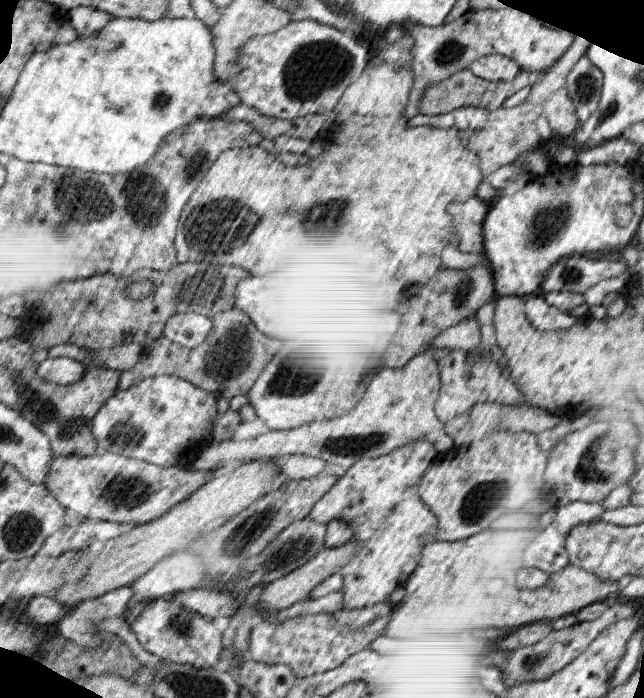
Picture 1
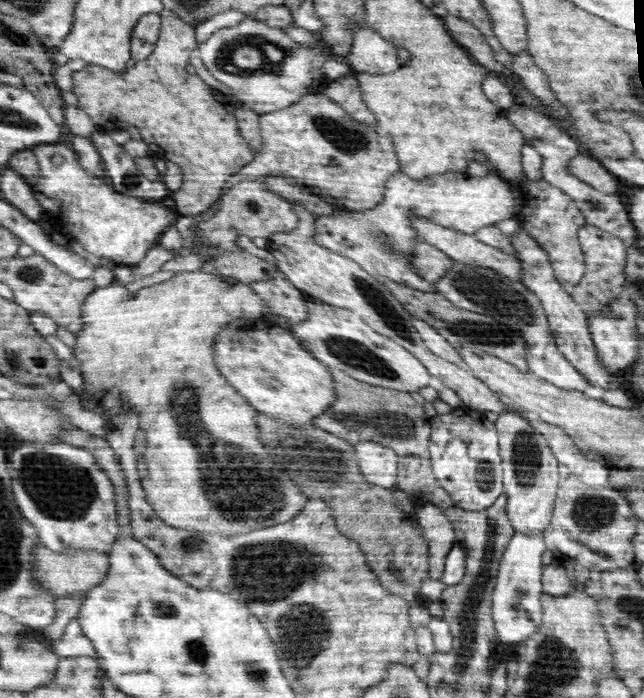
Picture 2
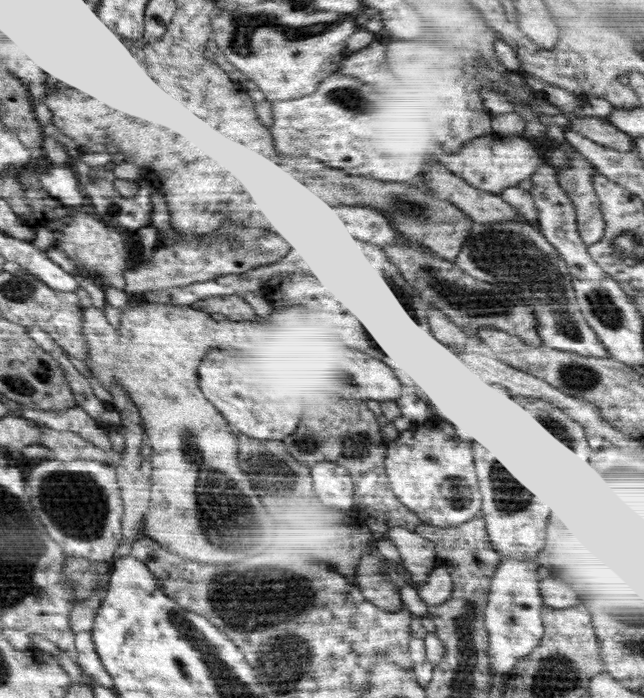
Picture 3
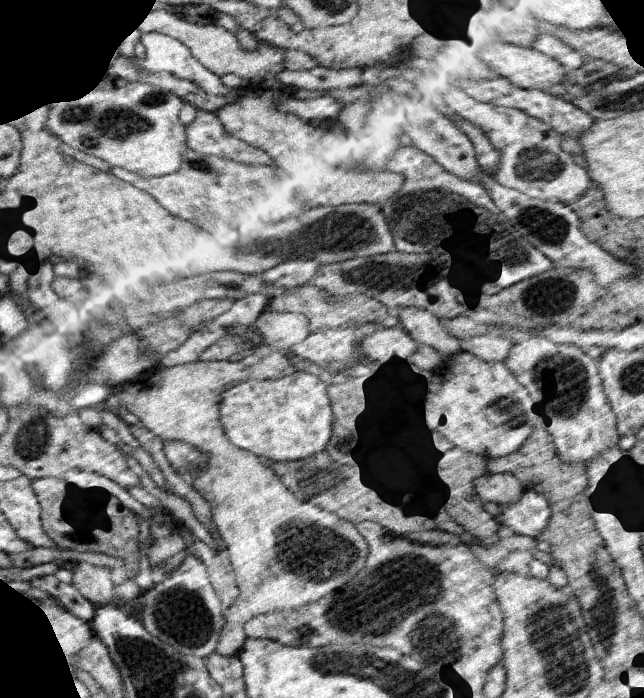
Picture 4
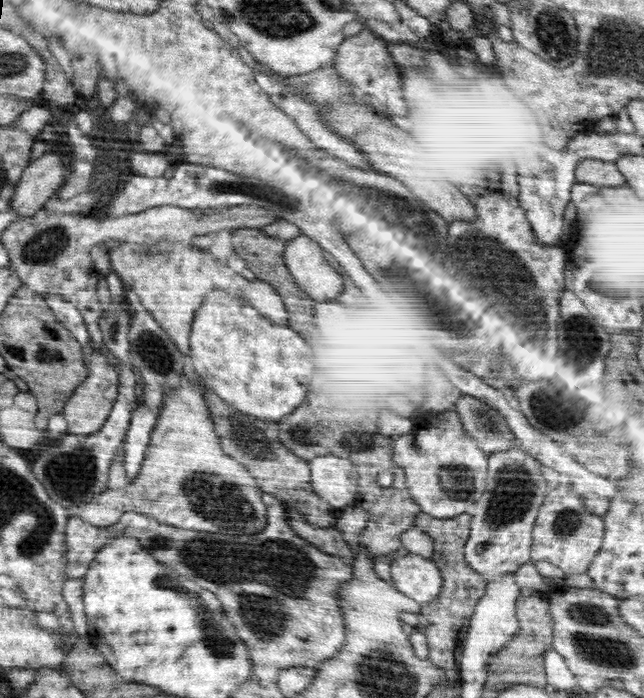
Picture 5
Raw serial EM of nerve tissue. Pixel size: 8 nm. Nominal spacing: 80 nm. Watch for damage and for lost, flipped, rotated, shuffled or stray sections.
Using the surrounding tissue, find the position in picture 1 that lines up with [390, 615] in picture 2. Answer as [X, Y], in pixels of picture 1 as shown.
[51, 280]

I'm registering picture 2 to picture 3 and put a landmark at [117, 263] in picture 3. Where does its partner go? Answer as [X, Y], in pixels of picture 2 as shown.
[137, 238]

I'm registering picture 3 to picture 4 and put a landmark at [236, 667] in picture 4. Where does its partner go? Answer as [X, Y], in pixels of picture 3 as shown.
[106, 580]

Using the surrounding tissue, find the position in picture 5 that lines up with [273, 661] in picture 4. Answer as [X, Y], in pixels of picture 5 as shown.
[127, 554]

